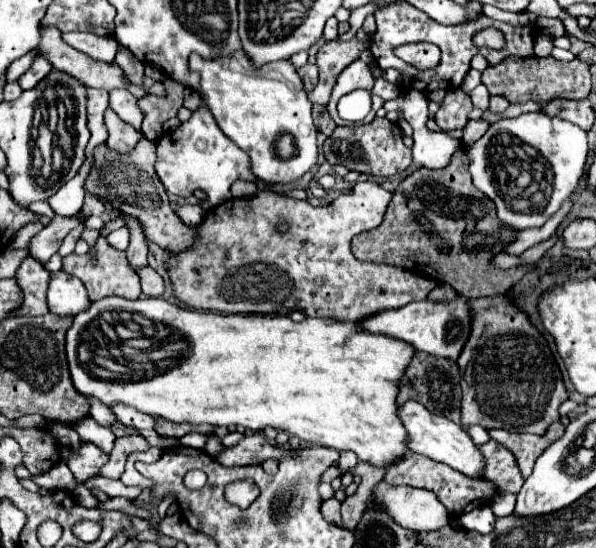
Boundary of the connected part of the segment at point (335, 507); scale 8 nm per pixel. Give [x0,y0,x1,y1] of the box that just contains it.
[322,498,346,528]

